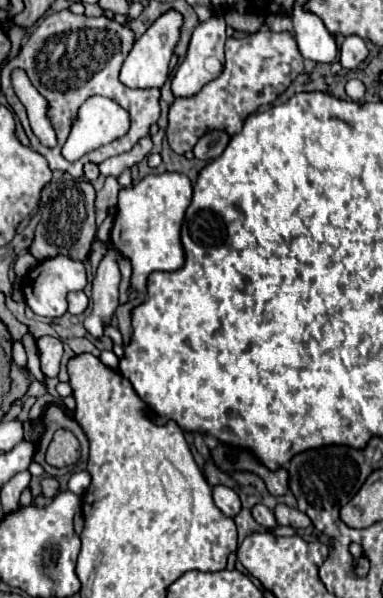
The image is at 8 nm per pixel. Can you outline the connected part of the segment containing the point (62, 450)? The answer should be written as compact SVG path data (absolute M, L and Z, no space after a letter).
M57 431L51 443L51 451L47 451L47 461L55 467L71 465L79 459L79 443L69 431Z

